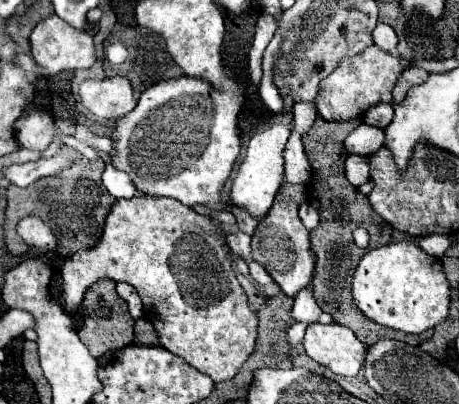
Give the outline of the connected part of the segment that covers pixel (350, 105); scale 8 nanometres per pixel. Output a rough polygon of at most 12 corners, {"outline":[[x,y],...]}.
{"outline":[[370,46],[320,82],[324,120],[392,102],[400,58]]}

